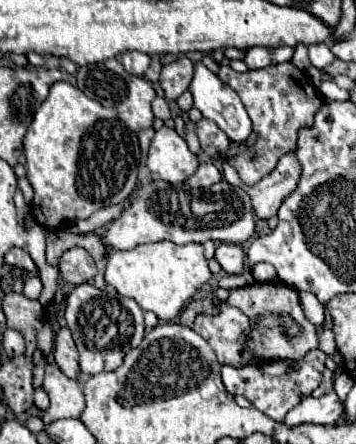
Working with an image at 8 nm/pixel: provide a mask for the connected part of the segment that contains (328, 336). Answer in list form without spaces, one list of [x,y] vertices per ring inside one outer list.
[[[324,328],[324,332],[320,334],[320,348],[322,348],[328,356],[334,356],[336,344],[334,344],[334,332],[332,332],[332,328]]]

